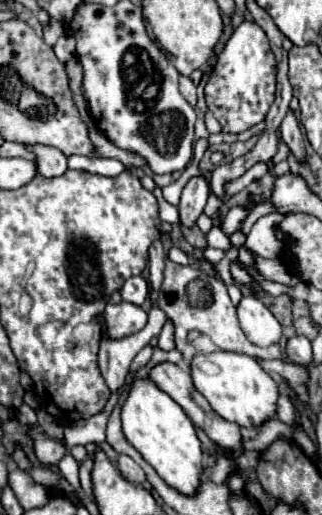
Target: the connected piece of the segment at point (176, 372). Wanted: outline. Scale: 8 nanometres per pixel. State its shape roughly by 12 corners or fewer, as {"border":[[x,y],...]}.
{"border":[[161,363],[149,379],[223,449],[243,451],[241,427],[195,389],[189,371]]}

